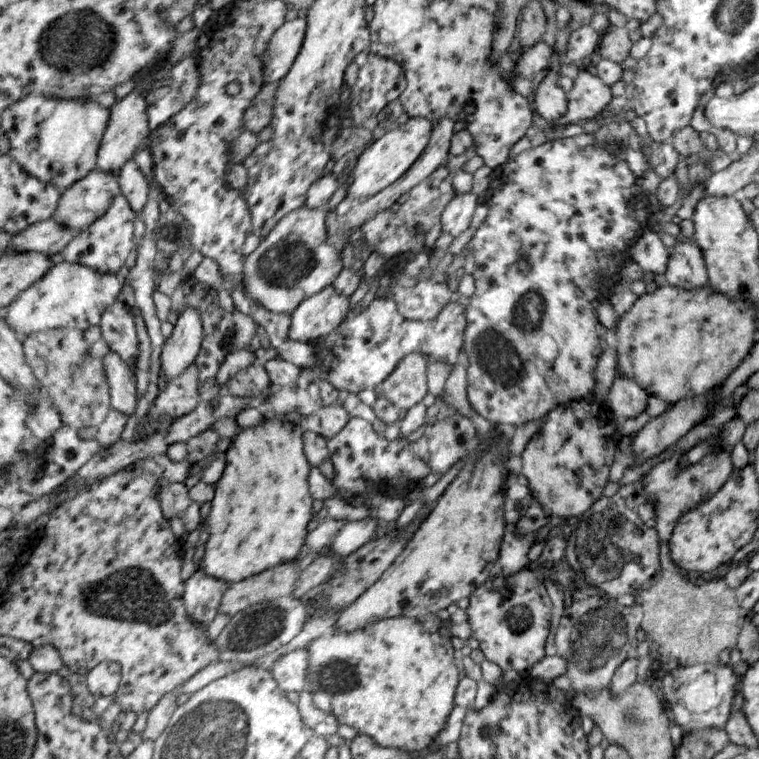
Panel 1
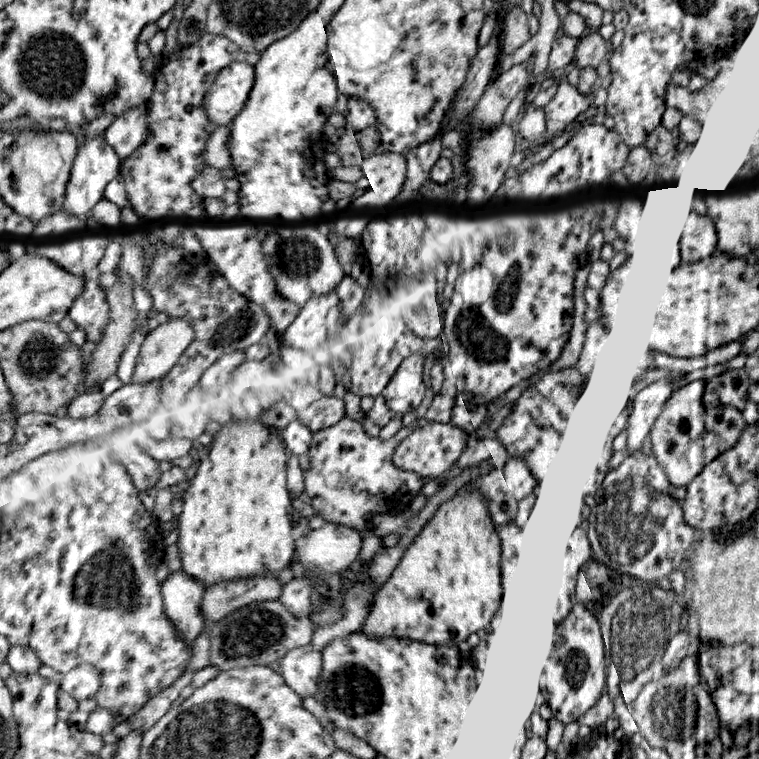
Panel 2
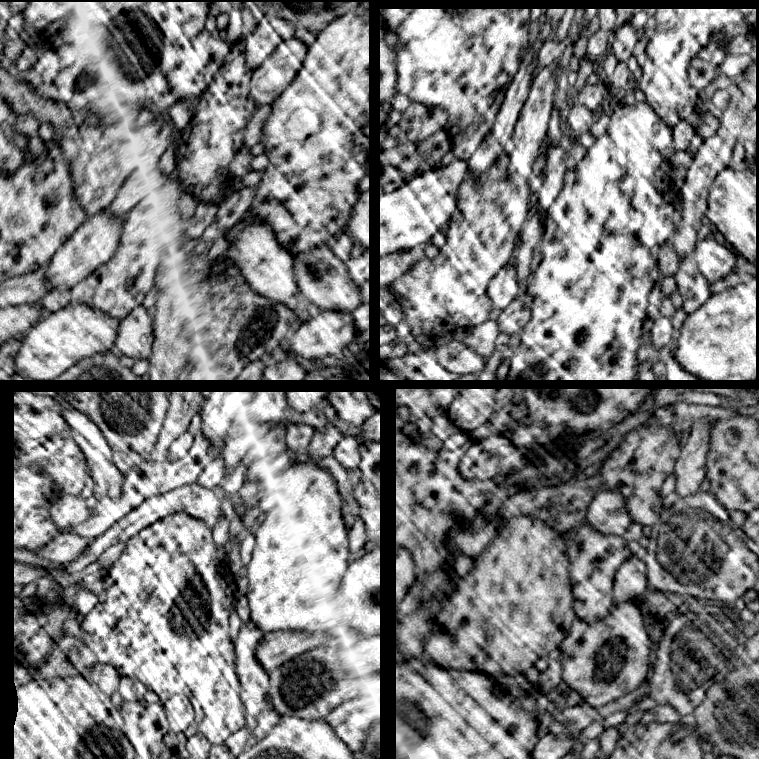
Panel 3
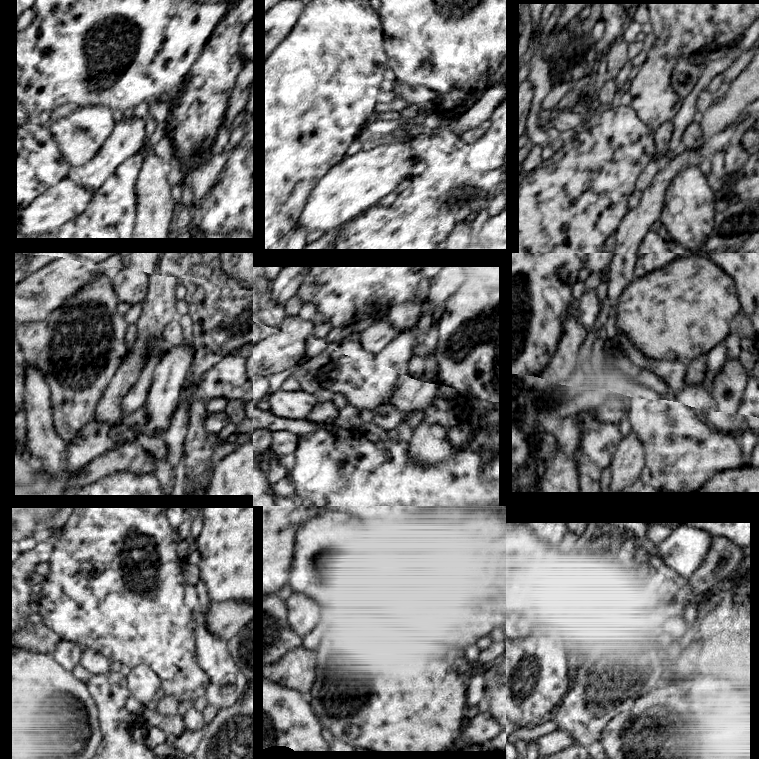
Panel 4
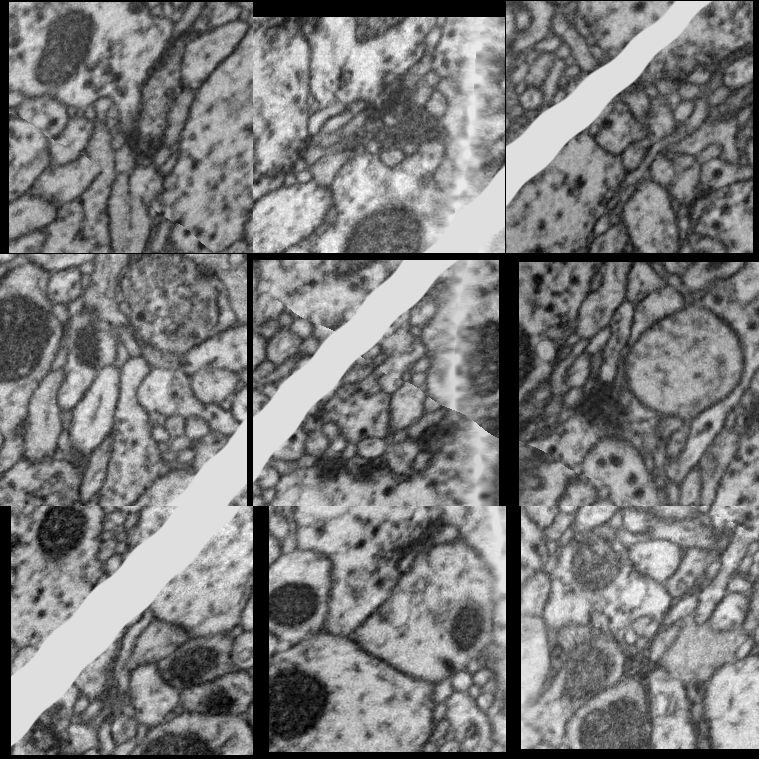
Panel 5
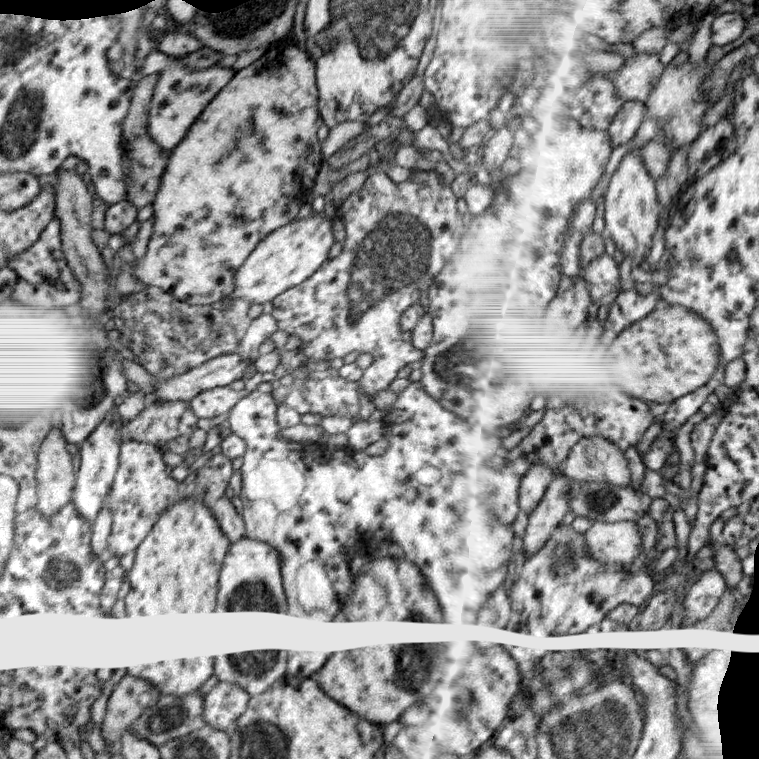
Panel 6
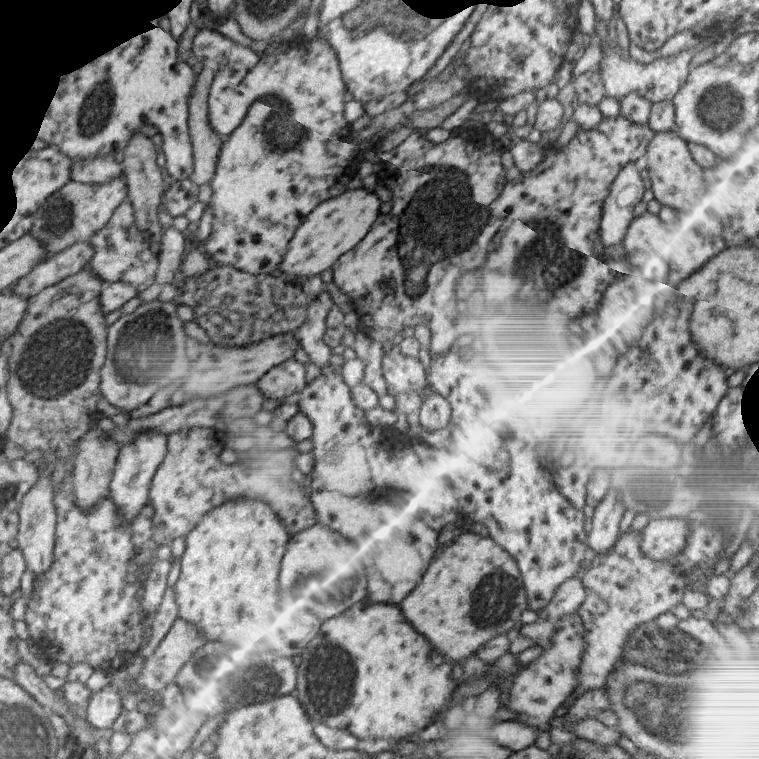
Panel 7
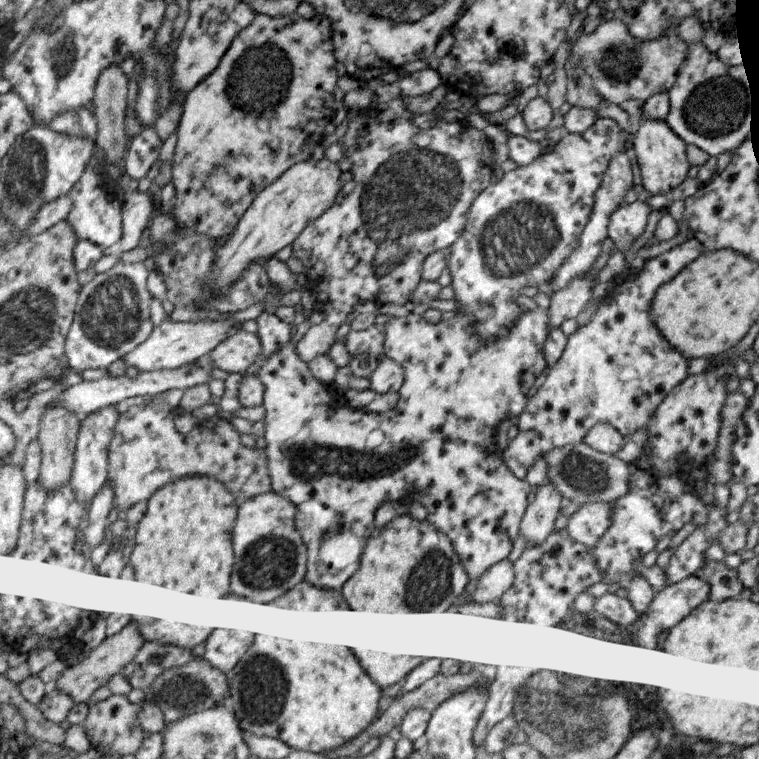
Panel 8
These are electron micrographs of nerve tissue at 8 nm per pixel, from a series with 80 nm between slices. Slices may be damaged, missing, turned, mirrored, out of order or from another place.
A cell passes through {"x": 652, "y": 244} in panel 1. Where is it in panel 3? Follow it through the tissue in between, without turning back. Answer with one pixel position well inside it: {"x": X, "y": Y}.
{"x": 690, "y": 284}

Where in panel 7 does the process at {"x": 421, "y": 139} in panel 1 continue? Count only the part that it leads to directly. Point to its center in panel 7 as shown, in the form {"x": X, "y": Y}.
{"x": 340, "y": 225}

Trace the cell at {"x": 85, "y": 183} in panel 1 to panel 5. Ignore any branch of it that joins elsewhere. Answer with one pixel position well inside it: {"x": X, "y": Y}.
{"x": 29, "y": 214}

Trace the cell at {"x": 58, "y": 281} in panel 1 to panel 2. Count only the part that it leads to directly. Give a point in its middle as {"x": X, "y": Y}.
{"x": 38, "y": 291}

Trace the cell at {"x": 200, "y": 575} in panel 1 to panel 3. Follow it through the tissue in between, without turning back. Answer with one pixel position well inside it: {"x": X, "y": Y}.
{"x": 254, "y": 681}

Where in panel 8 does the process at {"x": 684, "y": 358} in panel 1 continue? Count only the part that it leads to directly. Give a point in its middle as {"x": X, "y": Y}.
{"x": 721, "y": 296}

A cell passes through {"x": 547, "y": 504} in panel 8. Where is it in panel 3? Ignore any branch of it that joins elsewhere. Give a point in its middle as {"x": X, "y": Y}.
{"x": 689, "y": 471}

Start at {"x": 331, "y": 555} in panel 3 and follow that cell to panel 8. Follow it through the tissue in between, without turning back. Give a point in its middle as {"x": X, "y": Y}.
{"x": 182, "y": 563}

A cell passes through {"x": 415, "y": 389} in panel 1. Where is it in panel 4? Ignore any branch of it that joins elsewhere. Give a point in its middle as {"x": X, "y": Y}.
{"x": 418, "y": 392}

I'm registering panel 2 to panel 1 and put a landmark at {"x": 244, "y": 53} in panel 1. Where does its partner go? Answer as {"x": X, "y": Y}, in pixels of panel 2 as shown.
{"x": 197, "y": 92}

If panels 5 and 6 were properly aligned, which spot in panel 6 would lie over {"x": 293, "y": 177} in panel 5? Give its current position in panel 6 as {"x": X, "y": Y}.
{"x": 305, "y": 208}

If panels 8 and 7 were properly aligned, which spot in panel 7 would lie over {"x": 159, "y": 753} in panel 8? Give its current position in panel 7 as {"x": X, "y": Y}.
{"x": 221, "y": 746}

